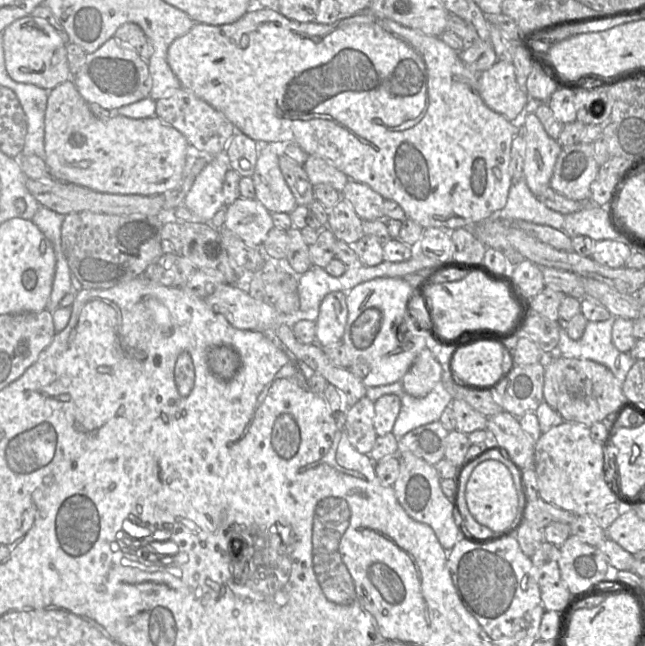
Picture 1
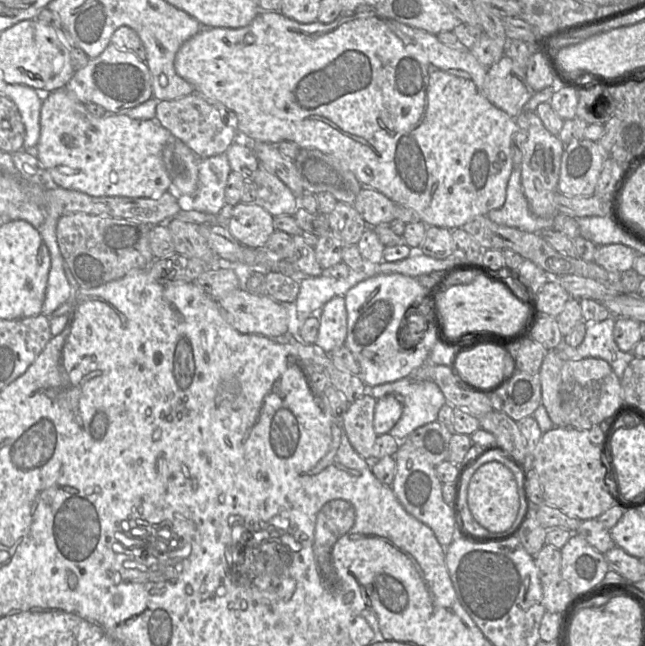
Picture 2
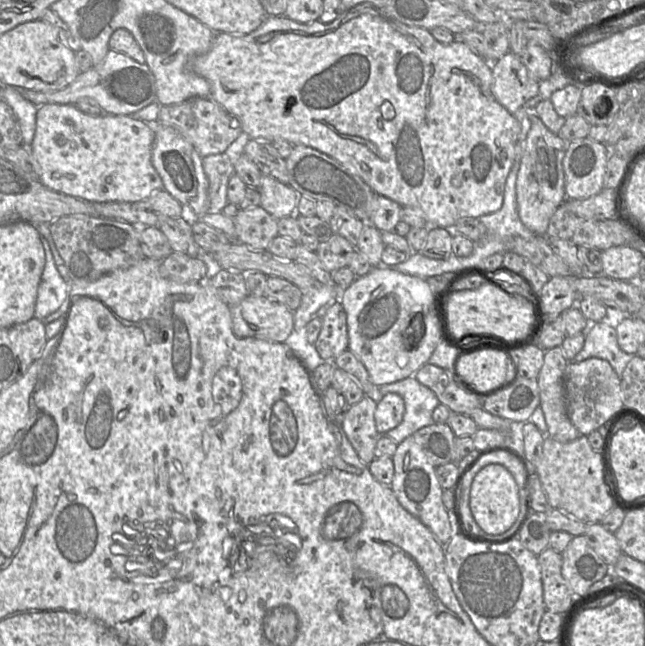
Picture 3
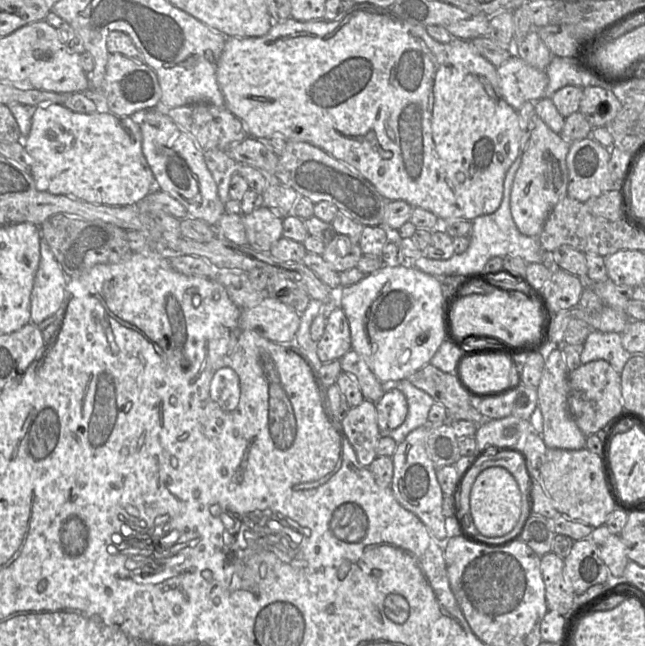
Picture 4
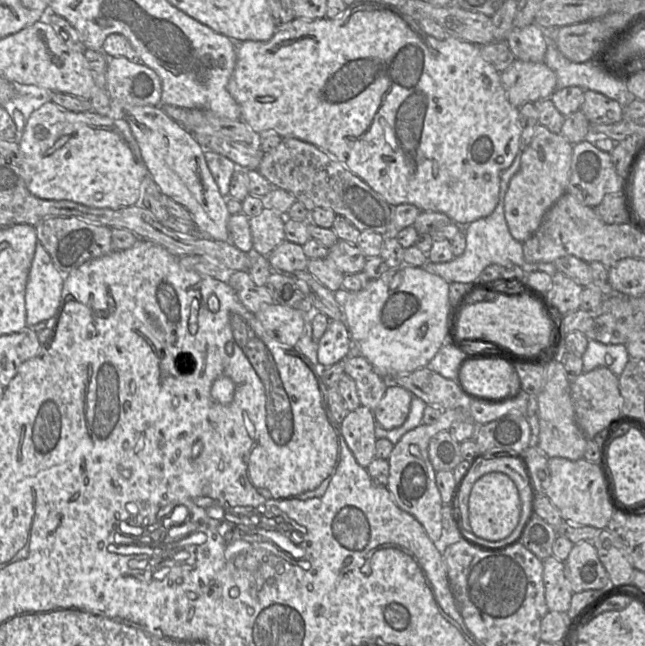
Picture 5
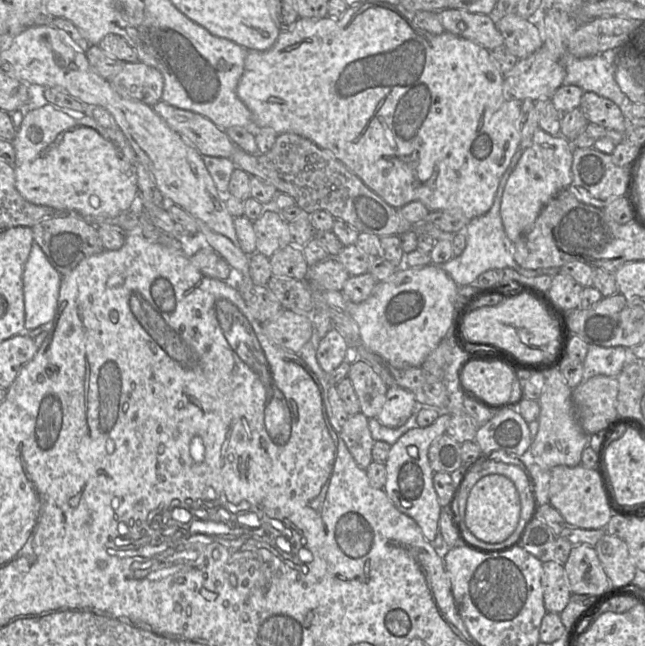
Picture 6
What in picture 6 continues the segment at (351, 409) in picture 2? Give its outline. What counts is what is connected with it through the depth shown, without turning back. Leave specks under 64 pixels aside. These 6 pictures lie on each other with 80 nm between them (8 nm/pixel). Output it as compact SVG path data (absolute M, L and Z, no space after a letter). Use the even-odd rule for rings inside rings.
M359 412L350 416L340 427L341 438L356 464L364 470L372 462L371 451L374 443L368 424L368 418Z

